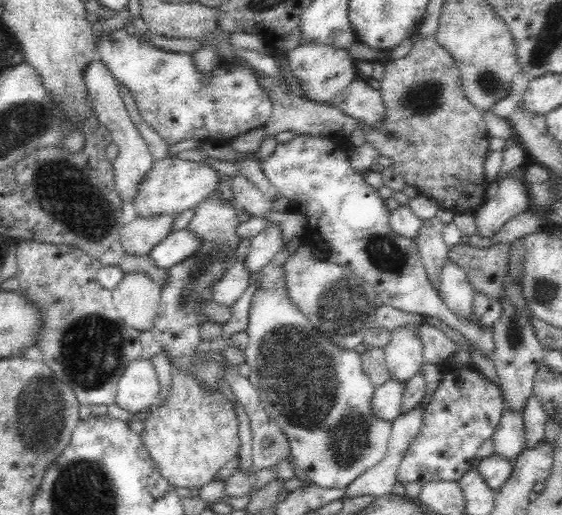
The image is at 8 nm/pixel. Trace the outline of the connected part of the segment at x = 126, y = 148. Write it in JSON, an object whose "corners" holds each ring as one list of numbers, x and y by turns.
{"corners":[[97,58,87,64,83,77,85,77,88,97,97,114,97,121,111,132,113,142,118,144,119,156,117,156,117,159,112,164,114,169,114,187,122,202,129,202,131,204,135,202,137,188,141,186,141,180,145,178,147,172,152,168,155,159,152,157,147,143,140,135,139,130,131,121,125,104,121,96,119,96,118,82,111,74,111,71]]}

